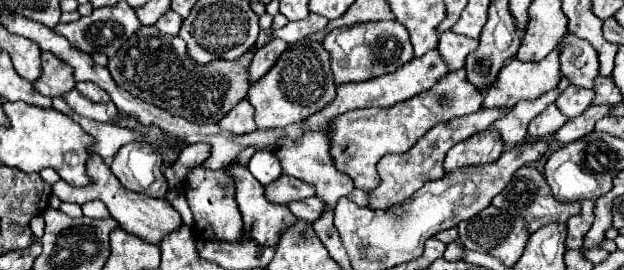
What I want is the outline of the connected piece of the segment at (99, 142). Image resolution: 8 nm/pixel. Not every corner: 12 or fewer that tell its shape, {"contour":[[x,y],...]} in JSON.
{"contour":[[62,97],[52,107],[70,115],[94,141],[92,153],[112,159],[130,141],[144,141],[130,129],[76,115]]}

